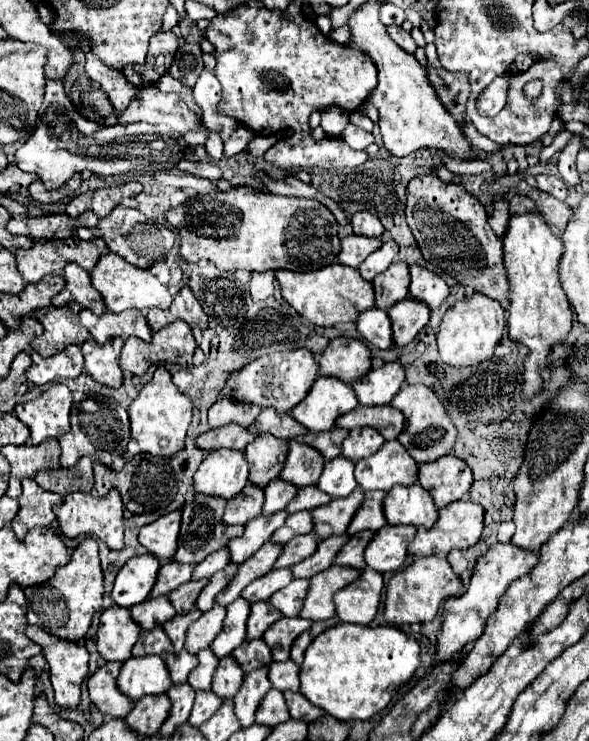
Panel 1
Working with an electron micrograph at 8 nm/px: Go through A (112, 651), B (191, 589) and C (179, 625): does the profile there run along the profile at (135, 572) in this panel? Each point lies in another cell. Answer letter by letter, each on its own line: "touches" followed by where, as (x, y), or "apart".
A: touches (122, 606)
B: apart
C: apart

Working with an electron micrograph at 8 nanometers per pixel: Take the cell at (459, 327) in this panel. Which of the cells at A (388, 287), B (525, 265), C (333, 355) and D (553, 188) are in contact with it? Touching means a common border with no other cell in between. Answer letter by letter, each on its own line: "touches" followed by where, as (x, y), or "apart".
A: apart
B: touches (506, 325)
C: apart
D: apart

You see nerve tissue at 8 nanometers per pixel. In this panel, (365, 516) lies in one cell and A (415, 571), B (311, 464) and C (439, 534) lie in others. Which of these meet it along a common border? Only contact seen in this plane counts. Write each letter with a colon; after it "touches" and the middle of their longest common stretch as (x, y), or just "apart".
A: apart
B: apart
C: apart

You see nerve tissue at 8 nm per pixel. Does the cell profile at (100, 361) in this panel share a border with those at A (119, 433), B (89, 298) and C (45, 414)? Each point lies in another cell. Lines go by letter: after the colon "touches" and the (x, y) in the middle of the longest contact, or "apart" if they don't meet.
A: touches (104, 383)
B: apart
C: apart

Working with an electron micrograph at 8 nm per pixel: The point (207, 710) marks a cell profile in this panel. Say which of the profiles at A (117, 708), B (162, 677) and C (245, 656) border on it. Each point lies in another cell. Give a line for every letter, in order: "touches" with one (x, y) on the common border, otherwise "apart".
A: apart
B: apart
C: apart

